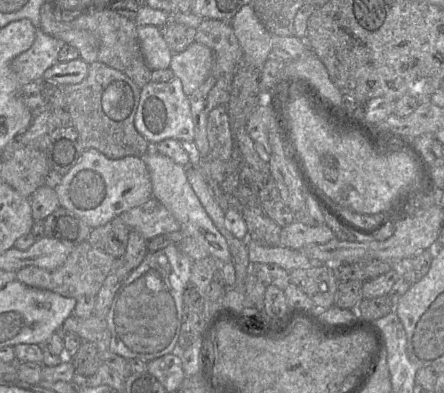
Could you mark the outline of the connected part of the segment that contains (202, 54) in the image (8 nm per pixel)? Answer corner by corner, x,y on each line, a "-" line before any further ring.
197,41
183,52
172,55
170,69
182,81
183,91
188,97
205,82
213,61
212,50

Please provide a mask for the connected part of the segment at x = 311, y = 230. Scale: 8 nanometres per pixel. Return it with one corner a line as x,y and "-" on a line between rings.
294,221
281,228
279,245
300,250
307,245
327,243
334,238
334,233
326,224
309,226

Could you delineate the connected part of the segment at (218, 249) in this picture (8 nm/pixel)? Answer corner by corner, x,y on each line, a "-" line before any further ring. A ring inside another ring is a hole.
153,149
141,158
145,161
150,173
152,197
165,206
179,222
183,237
193,238
219,263
231,261
232,257
227,241
218,231
191,187
187,179
186,167

